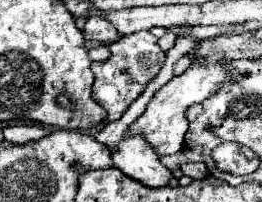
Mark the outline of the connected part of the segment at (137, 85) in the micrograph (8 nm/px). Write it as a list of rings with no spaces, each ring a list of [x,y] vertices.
[[[137,32],[115,40],[111,46],[111,58],[105,62],[93,62],[91,70],[95,74],[93,82],[93,100],[101,104],[107,112],[105,122],[119,120],[121,114],[129,108],[129,104],[145,90],[149,80],[161,70],[165,62],[165,52],[157,46],[157,38],[149,32]]]

